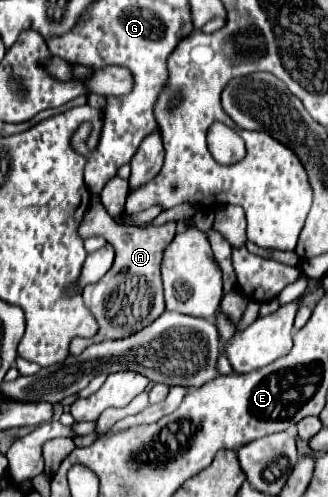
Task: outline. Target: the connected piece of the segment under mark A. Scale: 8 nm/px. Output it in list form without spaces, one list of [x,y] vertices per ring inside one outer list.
[[[93,197],[87,215],[79,227],[81,235],[101,235],[115,247],[115,261],[111,269],[93,285],[83,289],[83,299],[89,311],[99,321],[99,333],[91,339],[73,339],[69,345],[69,355],[79,355],[93,343],[101,343],[107,339],[125,339],[135,335],[137,331],[151,325],[163,311],[163,285],[161,285],[161,259],[167,243],[175,237],[175,223],[165,223],[161,227],[119,227],[105,207],[101,205],[99,197]]]

